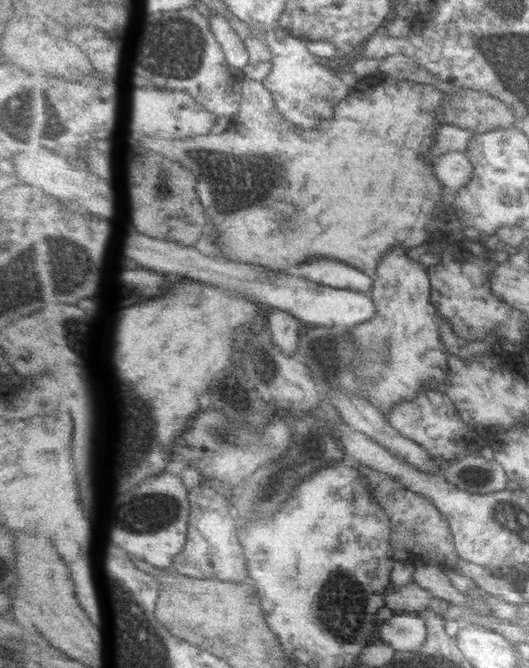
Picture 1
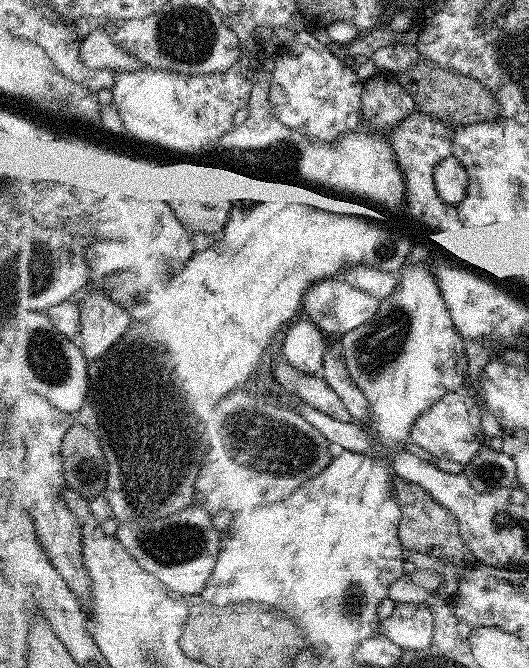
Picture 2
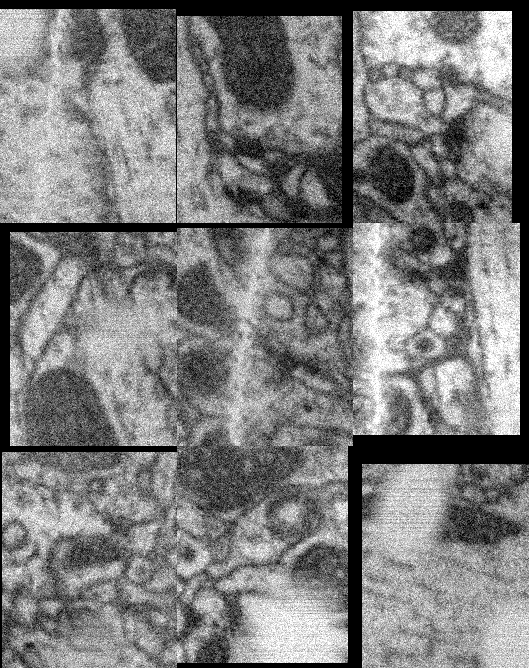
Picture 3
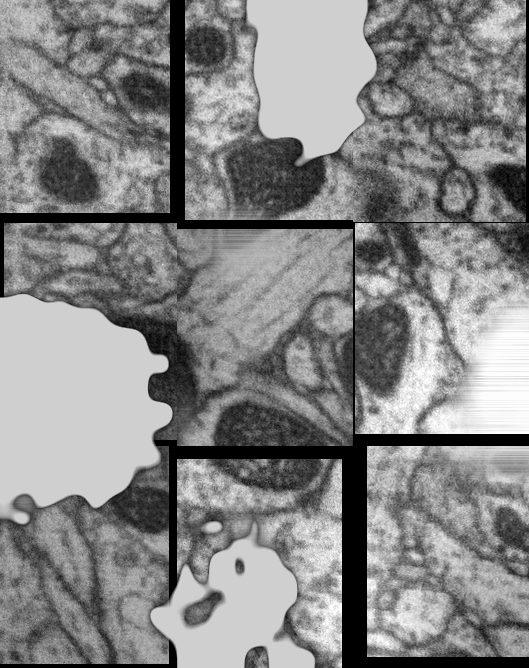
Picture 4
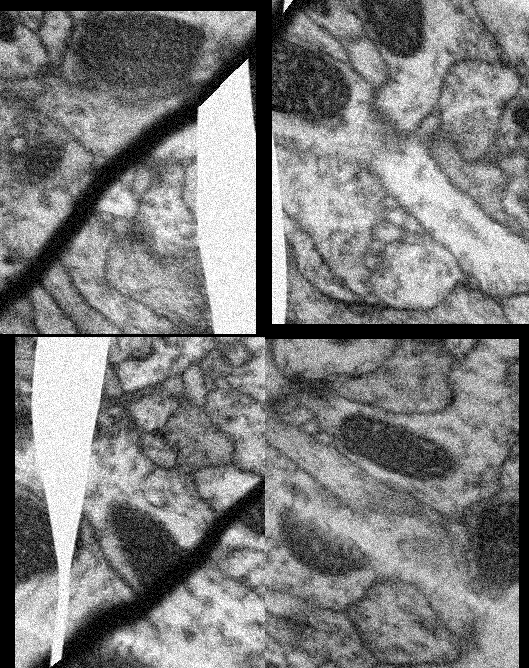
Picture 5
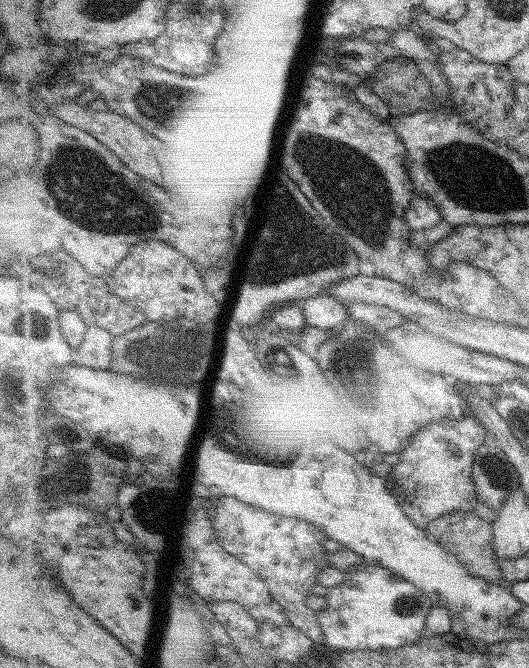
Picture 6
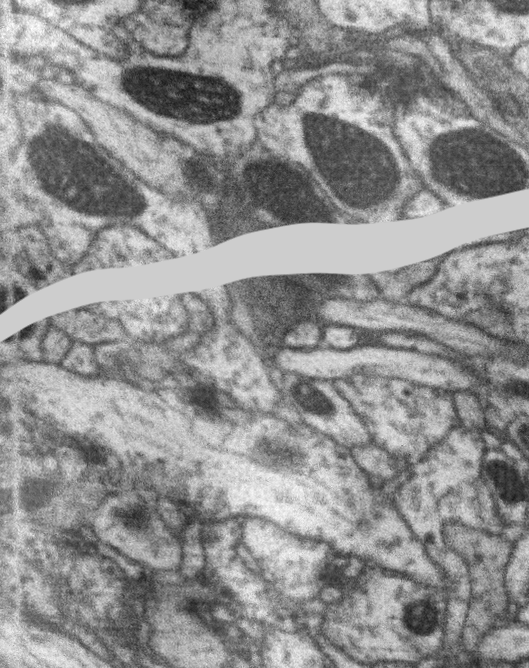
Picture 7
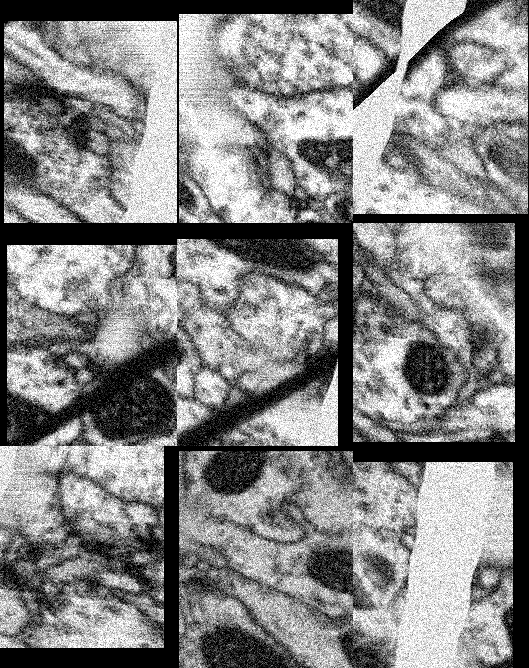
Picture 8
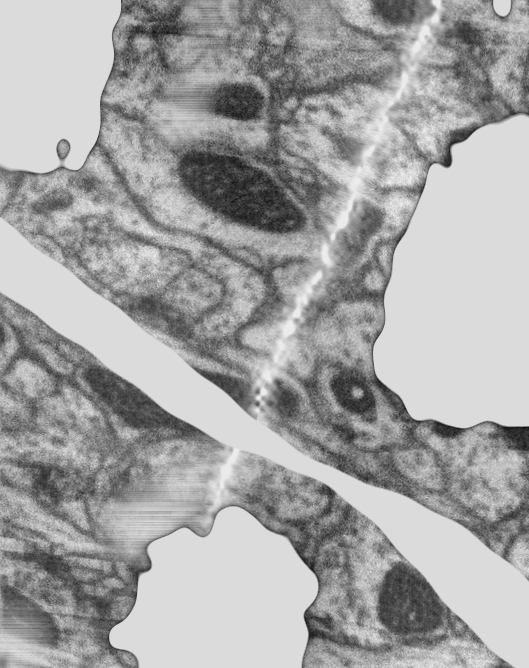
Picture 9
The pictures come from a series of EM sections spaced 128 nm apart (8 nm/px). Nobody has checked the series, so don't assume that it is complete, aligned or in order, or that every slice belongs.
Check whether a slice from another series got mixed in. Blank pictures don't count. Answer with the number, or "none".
3

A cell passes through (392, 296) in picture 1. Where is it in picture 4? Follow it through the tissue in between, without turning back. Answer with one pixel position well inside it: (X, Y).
(320, 561)

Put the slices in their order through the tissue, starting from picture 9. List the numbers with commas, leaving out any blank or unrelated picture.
9, 8, 7, 6, 5, 4, 2, 1

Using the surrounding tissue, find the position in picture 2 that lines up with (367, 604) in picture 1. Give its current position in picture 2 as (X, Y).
(380, 599)

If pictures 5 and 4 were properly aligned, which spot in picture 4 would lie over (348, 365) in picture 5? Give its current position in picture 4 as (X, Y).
(118, 18)

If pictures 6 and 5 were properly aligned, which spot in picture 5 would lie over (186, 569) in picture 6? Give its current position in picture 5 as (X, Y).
(156, 237)

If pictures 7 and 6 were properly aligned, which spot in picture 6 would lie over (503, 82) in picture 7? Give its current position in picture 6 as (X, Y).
(494, 97)

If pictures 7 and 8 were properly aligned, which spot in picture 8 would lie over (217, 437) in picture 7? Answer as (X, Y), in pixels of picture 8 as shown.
(390, 177)

